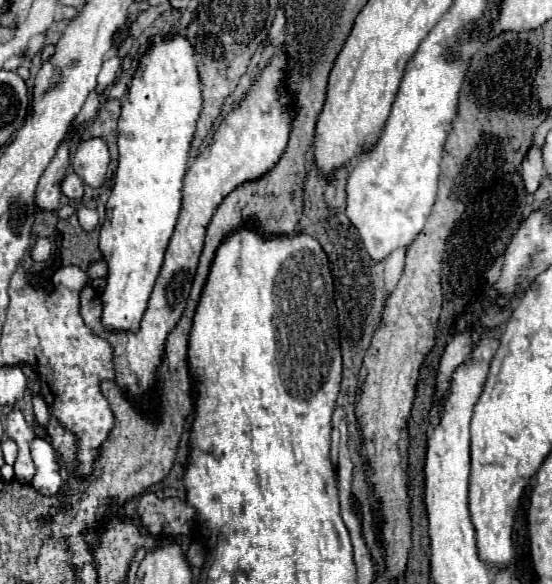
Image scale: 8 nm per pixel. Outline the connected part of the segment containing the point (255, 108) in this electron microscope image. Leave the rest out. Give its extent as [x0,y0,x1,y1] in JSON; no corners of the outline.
[81,46,297,394]

